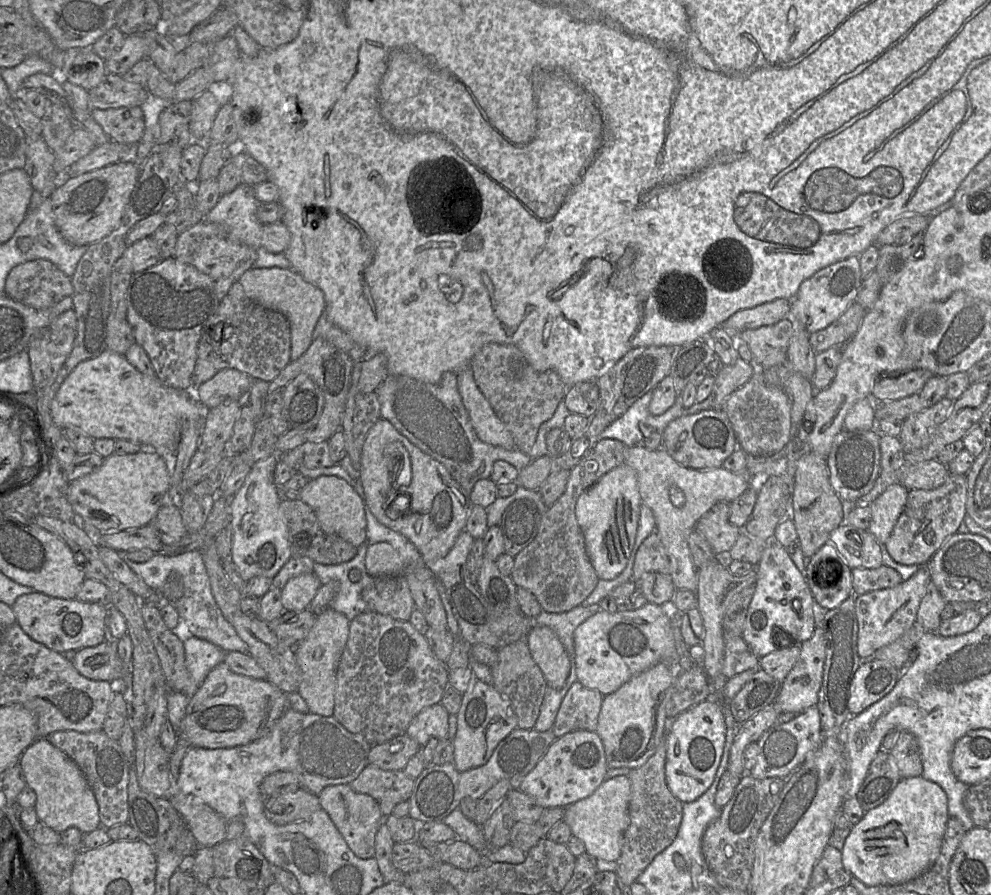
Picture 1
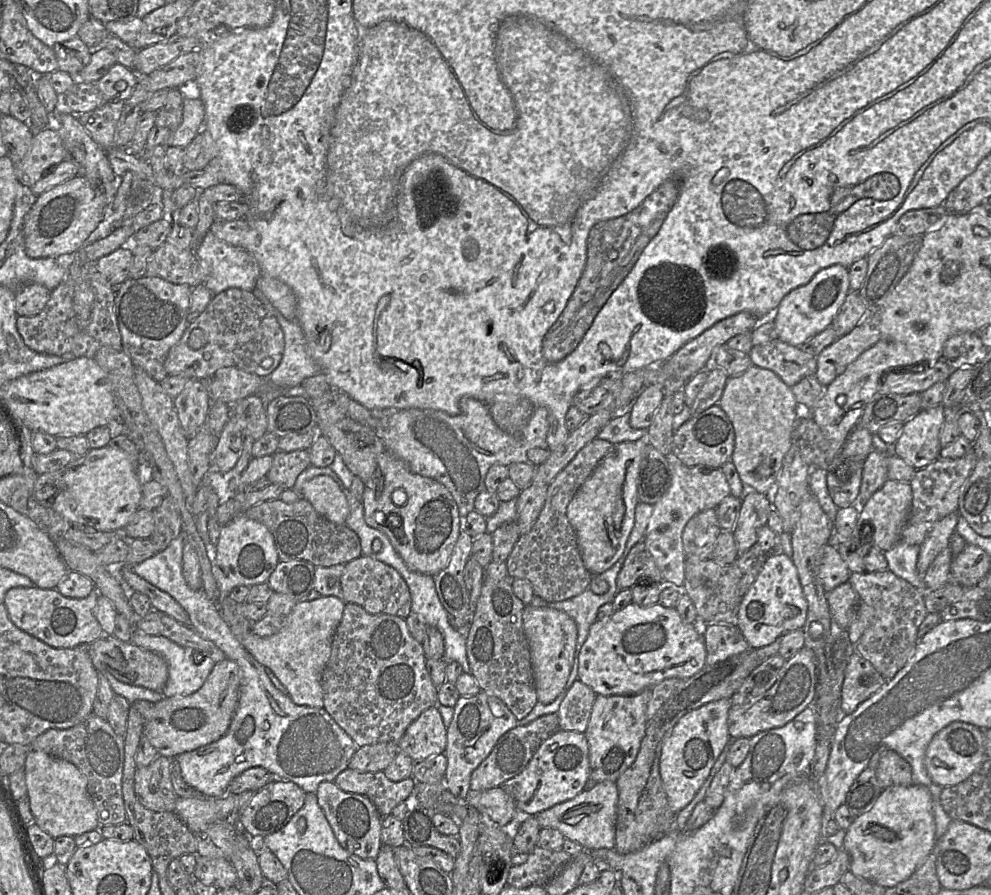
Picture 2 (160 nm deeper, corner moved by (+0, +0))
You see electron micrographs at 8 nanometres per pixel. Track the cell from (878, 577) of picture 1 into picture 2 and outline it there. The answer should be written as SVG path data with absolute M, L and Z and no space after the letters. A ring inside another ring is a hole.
M888 569L884 572L854 572L850 574L849 582L858 594L860 601L871 606L874 611L872 622L854 644L854 650L870 662L886 680L890 680L904 667L917 644L919 627L928 614L924 603L924 591L917 589Z

